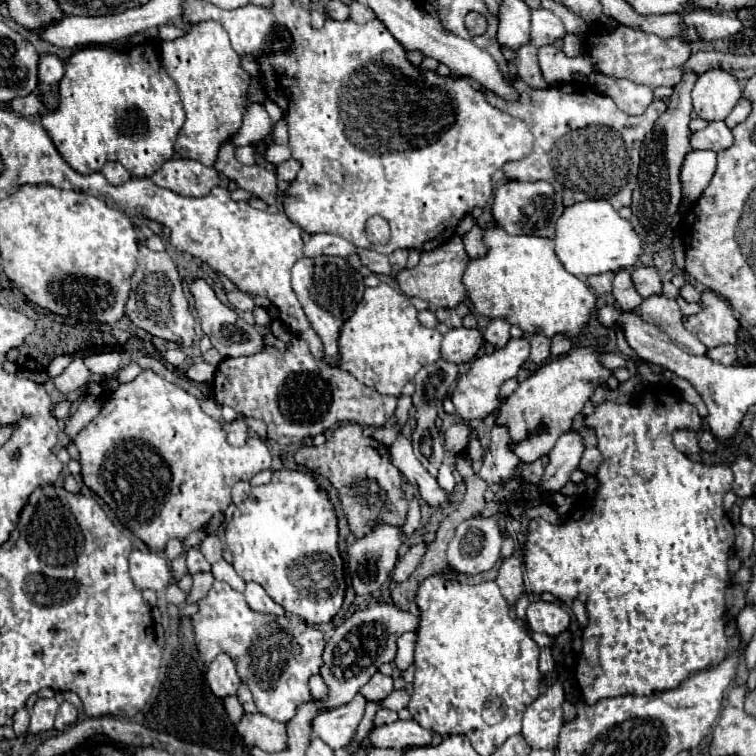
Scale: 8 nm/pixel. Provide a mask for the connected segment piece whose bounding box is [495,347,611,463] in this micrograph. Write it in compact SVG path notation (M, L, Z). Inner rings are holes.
M593 347L577 349L567 357L539 367L519 383L515 393L501 403L497 413L495 423L509 429L509 449L525 463L547 455L555 447L557 439L571 429L571 421L583 411L585 401L599 385L605 385L609 375L611 371L599 363L599 353Z

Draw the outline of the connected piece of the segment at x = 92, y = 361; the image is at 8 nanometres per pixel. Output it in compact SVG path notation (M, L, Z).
M117 351L95 353L95 355L85 357L83 361L85 361L85 365L91 373L97 373L97 375L103 375L103 377L111 377L121 367L121 357L119 357Z

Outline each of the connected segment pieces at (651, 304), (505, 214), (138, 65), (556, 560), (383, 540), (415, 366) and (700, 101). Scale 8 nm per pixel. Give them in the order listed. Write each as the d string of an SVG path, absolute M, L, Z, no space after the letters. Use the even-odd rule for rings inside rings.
M653 295L651 299L645 299L637 311L647 323L653 323L663 333L669 335L669 339L681 347L683 351L691 355L707 355L707 347L689 333L681 323L681 309L675 299L667 299L665 295Z
M507 181L497 187L493 201L493 219L499 227L503 227L511 235L539 235L539 237L555 237L555 223L563 215L563 193L557 191L547 181L521 183Z
M153 43L131 47L129 51L115 51L109 47L87 47L71 55L65 65L65 75L59 81L59 107L57 111L39 115L41 125L51 135L61 157L83 175L101 171L107 161L117 161L127 167L133 177L151 177L175 155L175 141L185 111L177 93L175 81L167 75Z
M665 389L647 391L641 395L637 403L615 403L605 401L595 407L593 415L585 417L585 425L595 429L597 435L597 449L603 455L603 463L597 471L597 493L592 500L590 510L587 501L577 507L566 520L559 524L551 524L545 519L537 517L530 521L527 530L527 551L523 559L523 579L525 579L525 593L527 595L539 595L543 591L553 593L559 601L565 605L579 599L585 603L587 617L589 617L589 629L585 629L582 635L582 659L585 663L585 671L577 671L577 682L583 695L583 701L587 705L595 705L599 699L605 697L619 697L619 695L651 695L651 693L663 693L669 689L677 689L685 679L689 679L693 673L705 671L709 667L719 665L727 657L727 635L725 635L725 593L731 581L728 561L735 553L734 526L729 520L724 508L723 497L731 489L734 480L733 472L726 463L705 465L689 461L683 453L679 453L673 445L673 433L677 429L689 429L699 431L701 429L701 417L697 415L697 409L683 401L679 395L667 393Z
M377 523L365 537L355 539L347 547L347 563L349 563L349 575L351 585L357 595L371 595L377 591L385 581L389 581L389 575L397 563L399 549L403 545L403 531L397 525L389 523Z
M381 283L375 289L365 289L353 317L343 325L339 339L341 369L363 385L375 387L379 393L399 397L405 383L409 383L421 367L441 357L441 339L443 335L437 329L427 329L417 321L417 309L411 299L387 283Z
M707 71L699 75L693 89L693 109L705 121L725 121L741 97L739 81L727 71Z

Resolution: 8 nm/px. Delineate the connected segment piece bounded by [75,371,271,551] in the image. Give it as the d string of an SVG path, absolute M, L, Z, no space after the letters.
M143 371L143 373L141 373L139 377L135 377L133 381L123 383L123 385L119 385L115 391L111 391L109 397L103 401L99 415L75 437L75 445L77 445L79 453L81 453L81 475L83 475L83 483L85 483L87 487L91 487L91 489L111 507L111 511L119 517L119 521L121 521L129 531L133 531L133 535L137 535L145 545L149 545L151 551L163 551L169 539L181 539L181 541L183 541L191 531L203 529L203 527L211 521L211 517L213 517L215 513L223 513L223 511L229 507L229 503L231 503L231 487L233 487L237 481L251 481L253 475L271 469L271 453L269 453L267 445L265 445L259 437L247 437L247 443L245 443L243 447L233 447L233 445L229 445L229 441L227 441L227 431L225 431L225 427L223 427L223 421L215 421L215 419L211 419L209 415L205 415L205 413L201 411L201 407L199 407L199 401L197 401L191 393L187 393L187 391L183 391L181 387L177 387L177 385L173 385L173 383L169 383L169 381L165 381L165 379L161 379L161 377L159 377L157 373L153 373L153 371Z

